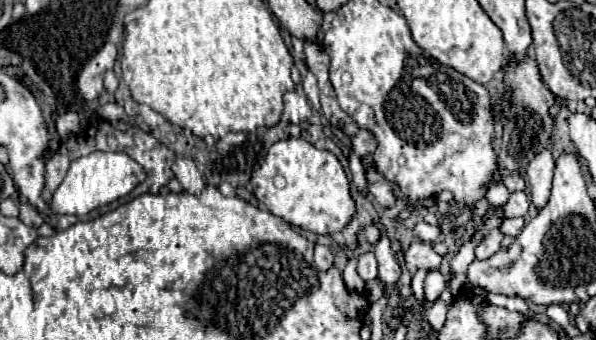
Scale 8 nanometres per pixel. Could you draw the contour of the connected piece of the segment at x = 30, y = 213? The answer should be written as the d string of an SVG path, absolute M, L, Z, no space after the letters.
M17 200L17 206L19 206L19 220L23 220L23 224L27 224L27 226L41 226L43 224L43 218L39 216L37 208L33 208L31 204L21 202L21 200Z

